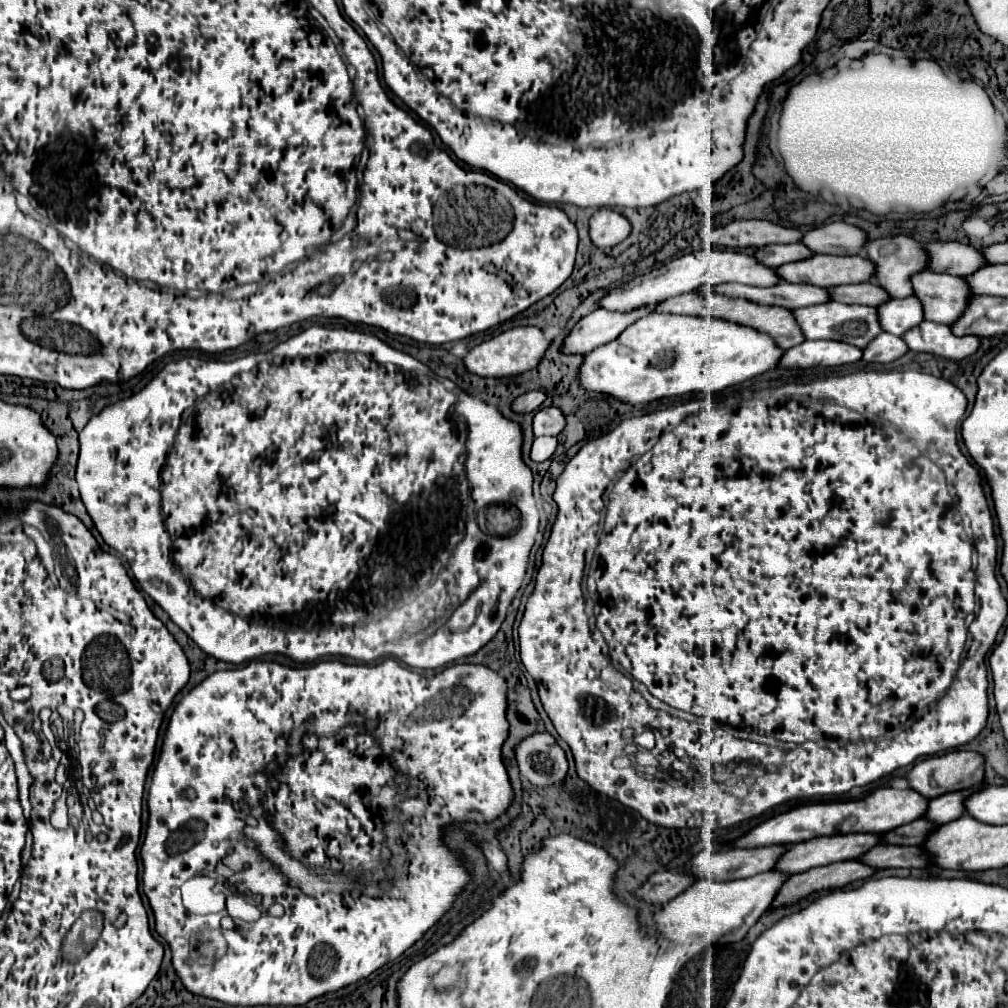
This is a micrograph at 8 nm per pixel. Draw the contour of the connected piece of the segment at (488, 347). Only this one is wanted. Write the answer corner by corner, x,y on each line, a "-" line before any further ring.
514,327
470,349
468,355
464,357
464,363
468,371
480,377
514,377
520,375
522,371
530,371
530,367
538,367
538,361
546,355
550,343
552,339
546,339
540,327

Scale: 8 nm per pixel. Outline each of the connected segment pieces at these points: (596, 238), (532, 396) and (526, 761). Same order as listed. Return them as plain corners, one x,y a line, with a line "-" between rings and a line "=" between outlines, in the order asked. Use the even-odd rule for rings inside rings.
602,207
590,217
590,237
596,247
614,247
630,235
630,223
614,209
=
530,391
530,393
524,393
520,395
514,403
512,403
512,409
516,413
530,413
530,411
536,411
546,399
546,393
544,391
=
534,733
518,743
516,761
520,775
524,775
534,785
552,785
566,777
568,761
556,739
550,733

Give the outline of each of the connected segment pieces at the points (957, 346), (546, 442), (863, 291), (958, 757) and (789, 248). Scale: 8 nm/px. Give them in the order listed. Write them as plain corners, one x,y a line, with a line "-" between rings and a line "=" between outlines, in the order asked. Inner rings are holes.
922,321
918,327
906,331
902,339
910,347
910,351
932,353
936,357
950,359
950,361
966,359
974,355
982,345
982,339
978,339
976,335
954,337
950,325
930,323
930,321
=
536,437
534,445
532,445
532,453
530,453
532,461
546,461
546,459
550,459
554,449
556,449
556,445
558,445
556,437
=
858,283
858,285
840,285
830,289
834,301
844,303
858,303
858,305
872,305
880,307
882,303
890,301
890,295
876,283
=
950,751
950,753
944,753
944,755
928,757
924,761
918,761
908,775
910,787
916,789
920,795
924,795
928,799
934,799
934,797
950,793
950,791
974,787
982,779
984,779
984,757
976,751
=
788,243
788,245
766,245
758,249
754,257
766,267
778,269
780,265
786,265
786,263
810,259
812,255
814,253
808,247
804,247
804,243

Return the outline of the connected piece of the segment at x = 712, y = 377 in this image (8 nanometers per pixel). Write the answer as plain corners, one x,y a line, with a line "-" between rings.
652,313
626,327
618,339
586,355
580,381
588,391
608,393
624,403
636,405
692,391
722,391
774,369
782,355
784,351
778,351
762,331
750,331
750,327
738,327
738,323

